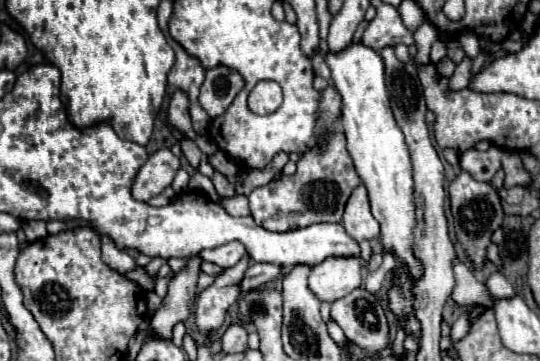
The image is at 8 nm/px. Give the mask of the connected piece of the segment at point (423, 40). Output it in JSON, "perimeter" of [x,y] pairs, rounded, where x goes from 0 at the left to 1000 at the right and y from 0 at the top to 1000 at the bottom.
{"perimeter":[[[783,58],[783,69],[776,69],[776,80],[765,91],[769,102],[769,130],[772,130],[772,147],[769,147],[769,169],[772,175],[791,175],[794,169],[794,136],[802,125],[802,114],[813,108],[809,97],[809,80],[798,58]]]}

